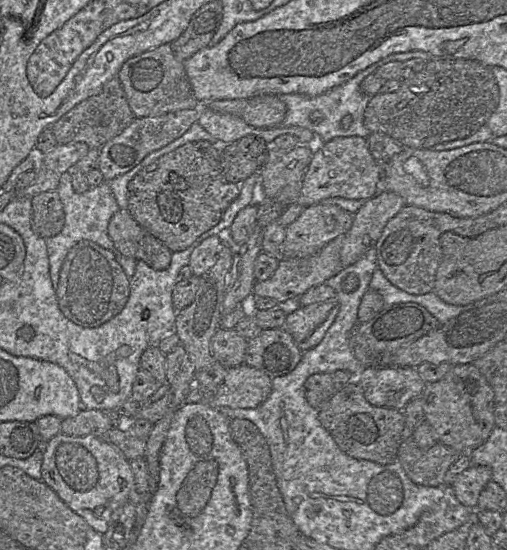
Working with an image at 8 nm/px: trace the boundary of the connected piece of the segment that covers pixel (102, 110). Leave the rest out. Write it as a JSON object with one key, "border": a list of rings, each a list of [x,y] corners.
{"border":[[[117,77],[109,80],[101,91],[78,103],[52,126],[58,144],[83,142],[92,149],[100,149],[106,142],[120,134],[135,119],[125,92]]]}

